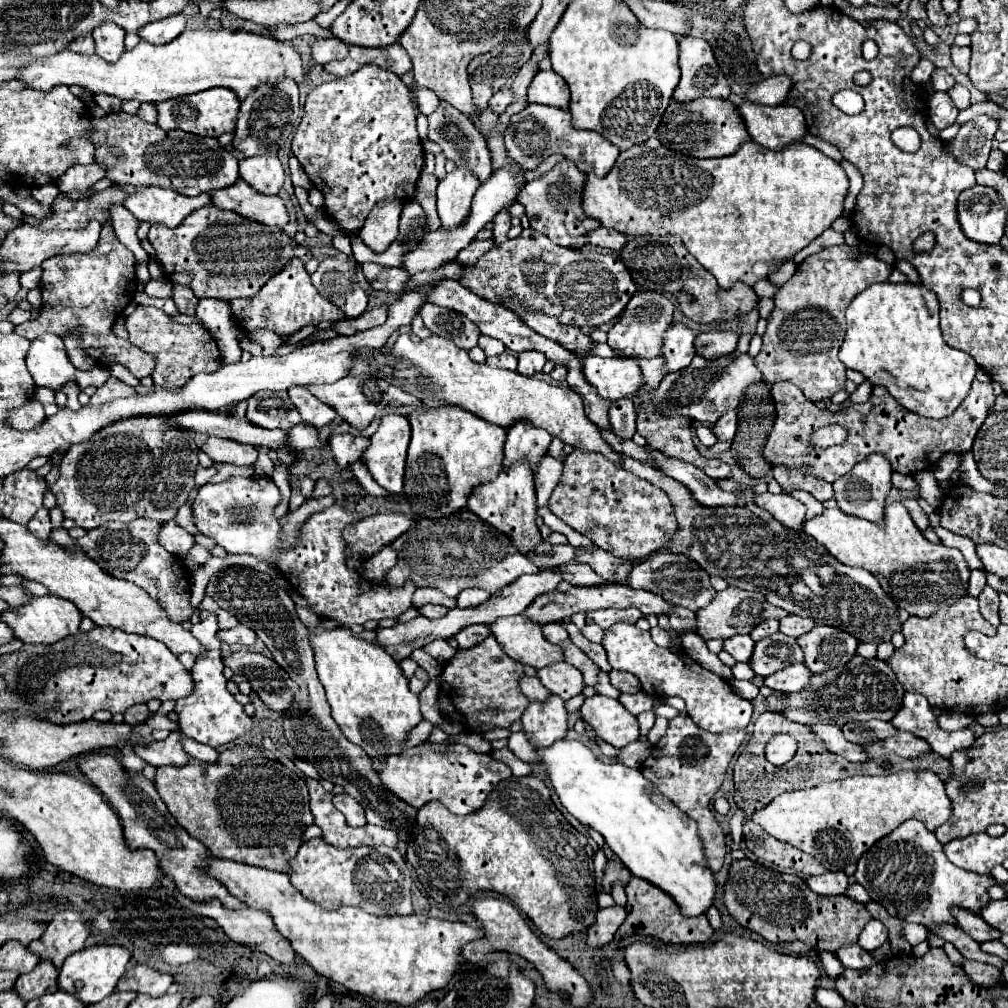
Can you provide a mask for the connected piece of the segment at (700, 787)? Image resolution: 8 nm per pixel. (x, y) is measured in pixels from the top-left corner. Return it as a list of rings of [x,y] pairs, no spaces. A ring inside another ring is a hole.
[[[678,714],[676,718],[668,720],[666,734],[660,738],[660,742],[652,748],[652,754],[642,764],[642,776],[650,780],[664,796],[668,796],[682,812],[686,812],[698,822],[698,832],[704,842],[706,860],[712,872],[722,870],[726,844],[724,844],[722,828],[716,822],[714,812],[710,808],[710,800],[722,786],[728,764],[736,754],[736,750],[740,748],[740,744],[744,742],[744,738],[746,738],[746,730],[712,734],[694,726],[688,714]]]

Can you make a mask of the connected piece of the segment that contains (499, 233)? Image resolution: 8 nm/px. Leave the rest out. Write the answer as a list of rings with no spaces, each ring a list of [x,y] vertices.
[[[508,208],[500,210],[500,214],[496,214],[496,218],[492,220],[494,222],[494,242],[500,244],[500,242],[506,242],[508,240],[508,230],[510,230],[510,214],[508,214]]]

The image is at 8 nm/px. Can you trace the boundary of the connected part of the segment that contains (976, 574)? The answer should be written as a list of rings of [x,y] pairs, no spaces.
[[[972,570],[972,576],[970,576],[970,586],[968,586],[968,594],[978,598],[980,592],[984,590],[986,586],[986,572],[984,570]]]

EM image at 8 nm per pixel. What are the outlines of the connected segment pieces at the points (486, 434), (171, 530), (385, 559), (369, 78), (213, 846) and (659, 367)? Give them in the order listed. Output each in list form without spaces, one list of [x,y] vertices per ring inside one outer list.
[[[444,406],[408,416],[412,426],[412,440],[406,458],[404,496],[412,512],[422,518],[450,516],[462,508],[476,486],[496,480],[502,468],[502,446],[506,430],[482,422],[474,414],[458,406]]]
[[[172,520],[172,522],[162,524],[162,528],[160,528],[160,532],[158,532],[158,542],[160,542],[160,546],[164,546],[170,554],[174,554],[174,556],[184,556],[186,550],[194,544],[194,538]]]
[[[384,546],[378,554],[374,554],[368,562],[364,562],[364,578],[374,584],[384,582],[384,574],[396,564],[396,554],[392,546]]]
[[[362,66],[356,74],[324,82],[306,98],[304,116],[292,140],[292,154],[302,164],[306,176],[324,196],[324,212],[332,218],[340,230],[346,234],[356,234],[370,210],[380,200],[408,200],[408,190],[402,190],[410,184],[410,200],[414,200],[416,182],[424,168],[424,152],[422,142],[416,130],[418,108],[412,102],[410,90],[402,84],[402,80],[378,66]]]
[[[238,744],[238,746],[232,746],[232,750],[224,750],[220,752],[220,762],[218,764],[204,764],[204,762],[196,762],[196,760],[190,760],[190,764],[182,766],[182,768],[176,768],[176,766],[160,766],[158,768],[158,774],[156,774],[156,790],[160,794],[160,798],[164,800],[164,804],[168,806],[170,814],[176,818],[176,822],[196,840],[200,840],[210,852],[214,858],[222,858],[222,860],[234,860],[234,862],[242,862],[242,864],[250,864],[250,866],[260,866],[260,868],[268,868],[268,870],[276,870],[276,872],[288,872],[290,866],[288,866],[288,860],[292,860],[298,852],[298,848],[302,846],[302,834],[304,830],[314,822],[312,818],[312,812],[310,812],[310,806],[308,806],[308,788],[304,784],[304,780],[292,772],[290,768],[286,768],[284,764],[280,762],[274,762],[274,760],[266,760],[262,756],[260,750],[254,750],[252,746],[248,744]]]
[[[652,358],[652,360],[638,360],[640,362],[640,368],[642,368],[642,374],[644,374],[644,386],[638,394],[644,394],[644,402],[648,402],[648,394],[652,388],[656,388],[660,384],[660,378],[664,378],[664,358]]]

